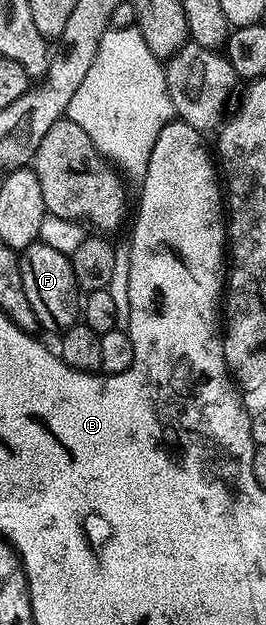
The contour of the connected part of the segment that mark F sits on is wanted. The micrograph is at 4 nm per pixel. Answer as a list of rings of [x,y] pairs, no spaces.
[[[36,241],[19,255],[19,264],[21,281],[25,281],[25,297],[29,297],[29,305],[33,305],[39,327],[62,333],[73,326],[81,315],[81,292],[75,283],[69,256],[57,253],[57,249],[49,249],[49,245]]]

